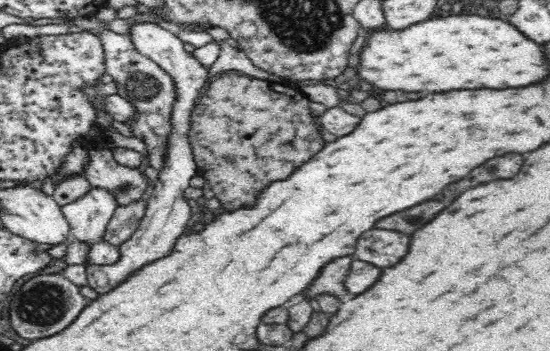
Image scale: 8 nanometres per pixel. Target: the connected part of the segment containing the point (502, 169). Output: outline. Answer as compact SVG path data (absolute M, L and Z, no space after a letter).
M508 153L504 157L494 157L494 159L482 163L478 169L474 169L470 173L470 177L474 179L474 185L486 183L490 179L498 179L498 177L510 179L510 177L514 177L520 171L522 163L524 163L524 155Z

